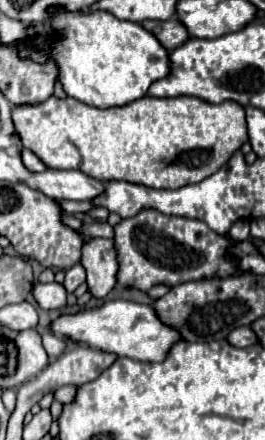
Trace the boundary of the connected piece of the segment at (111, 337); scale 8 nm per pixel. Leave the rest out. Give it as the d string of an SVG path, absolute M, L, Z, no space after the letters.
M106 300L96 308L82 308L72 314L60 314L50 322L50 332L54 336L70 338L88 348L112 352L116 356L126 356L138 362L164 360L164 352L180 340L180 334L166 324L160 324L156 312L148 304L128 302L128 300Z

